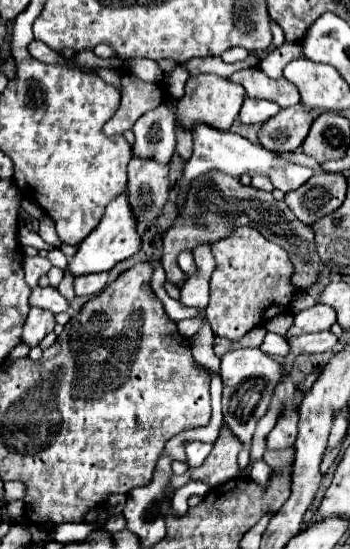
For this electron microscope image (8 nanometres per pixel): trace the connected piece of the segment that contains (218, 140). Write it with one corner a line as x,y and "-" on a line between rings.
197,125
197,127
193,129
193,143
195,143
195,151
193,151
193,157
191,157
184,166
184,172
179,183
179,192
176,199
177,207
187,199
191,179
195,179
195,177
199,177
201,173
207,173
207,171
211,171
211,169
219,169
219,171
223,171
223,173
227,173
227,175
235,175
235,177
241,177
243,173
249,173
251,177
265,173
265,175
271,177
273,185
275,185
277,189
281,189
283,193
289,193
289,191
299,189
299,187
313,175
313,169
309,169
309,167
283,161
283,159
279,159
273,151
269,151
269,149
265,149
265,147
261,147
261,145
255,145
255,143
247,141
245,137
241,137
241,135
223,133
223,131
217,131
217,129
207,127
207,125

